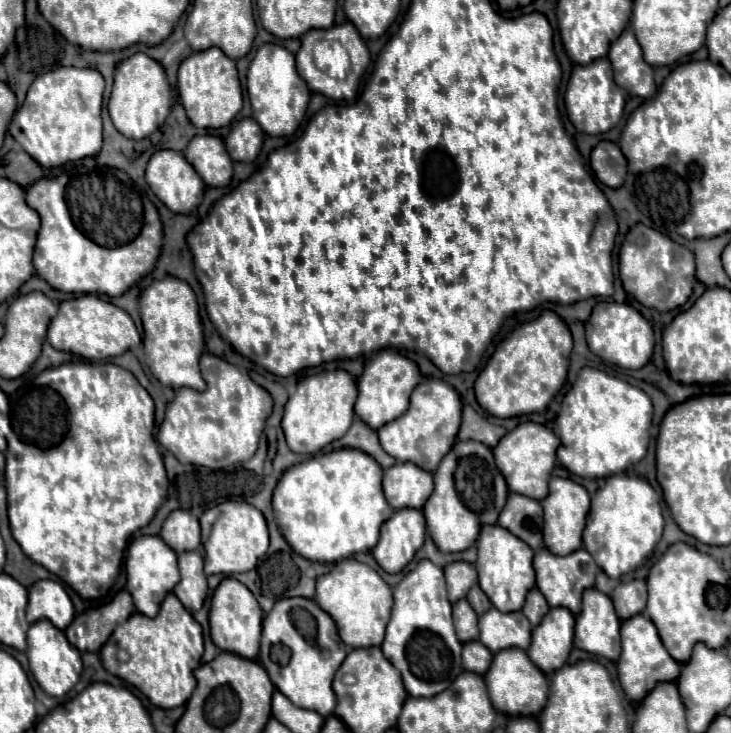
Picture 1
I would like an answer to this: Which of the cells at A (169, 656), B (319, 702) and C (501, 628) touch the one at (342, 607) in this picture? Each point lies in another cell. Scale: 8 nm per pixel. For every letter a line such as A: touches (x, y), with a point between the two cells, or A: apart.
A: apart
B: touches (334, 623)
C: apart

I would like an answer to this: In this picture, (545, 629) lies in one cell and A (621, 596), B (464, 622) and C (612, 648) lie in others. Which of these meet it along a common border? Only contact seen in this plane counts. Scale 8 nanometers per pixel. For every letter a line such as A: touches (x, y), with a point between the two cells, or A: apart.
A: apart
B: apart
C: touches (573, 631)

